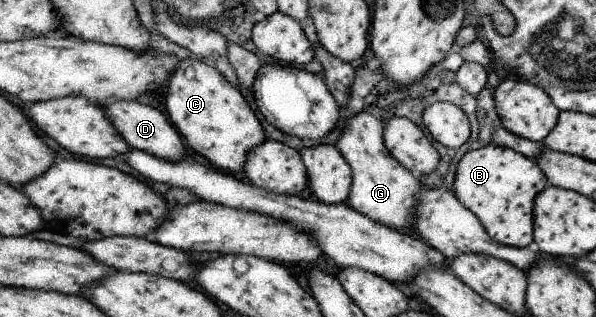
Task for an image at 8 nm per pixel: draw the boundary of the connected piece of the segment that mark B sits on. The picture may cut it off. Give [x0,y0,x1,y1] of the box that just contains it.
[452,143,549,248]

